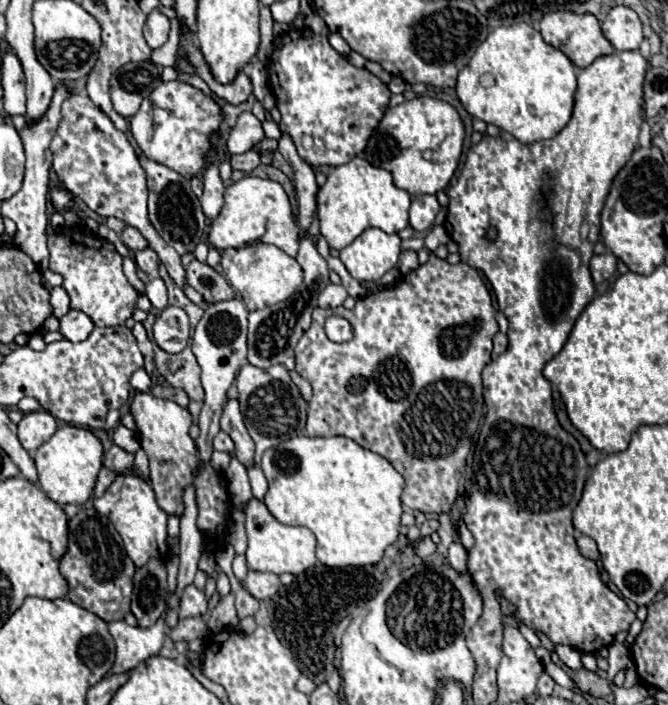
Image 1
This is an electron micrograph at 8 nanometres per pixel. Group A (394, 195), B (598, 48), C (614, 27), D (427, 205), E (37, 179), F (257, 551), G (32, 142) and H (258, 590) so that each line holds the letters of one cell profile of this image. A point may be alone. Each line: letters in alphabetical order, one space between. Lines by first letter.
A
B
C
D
E G
F
H

